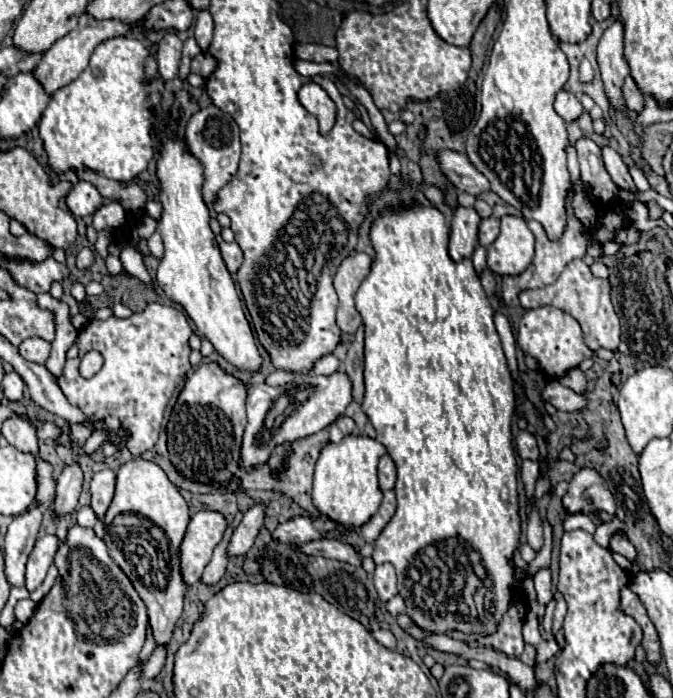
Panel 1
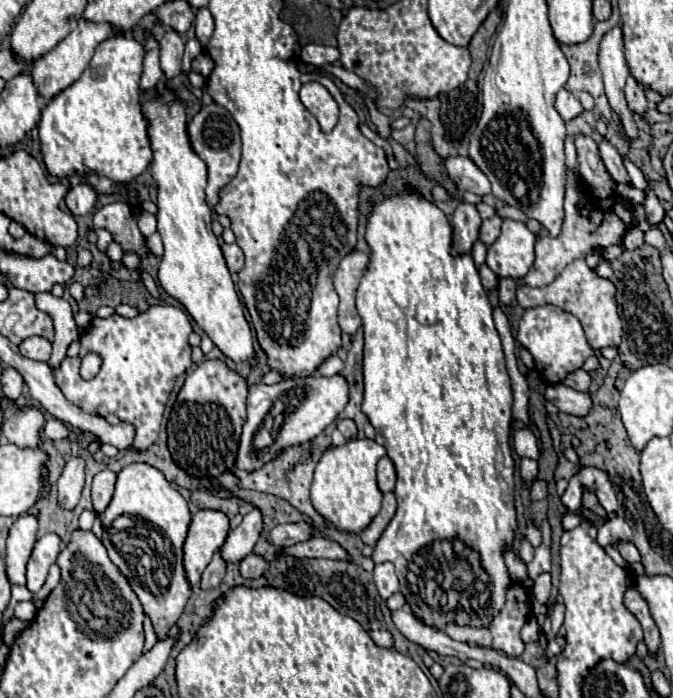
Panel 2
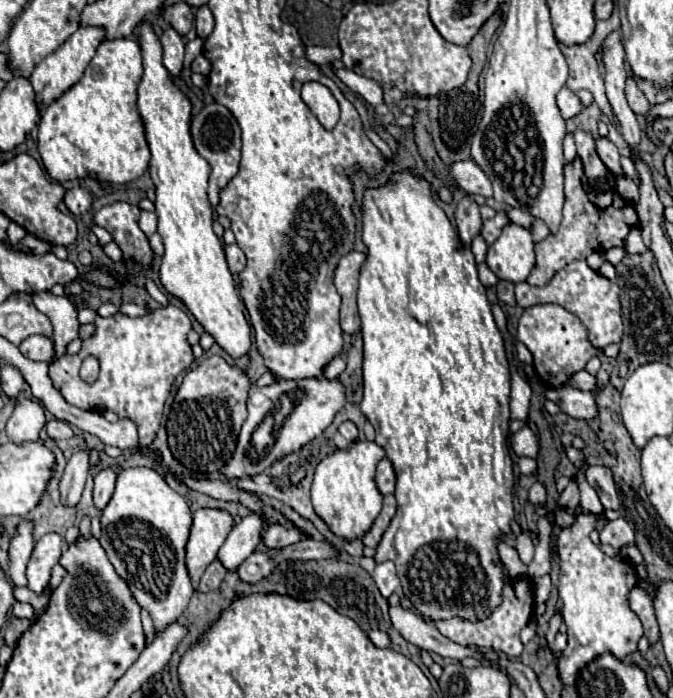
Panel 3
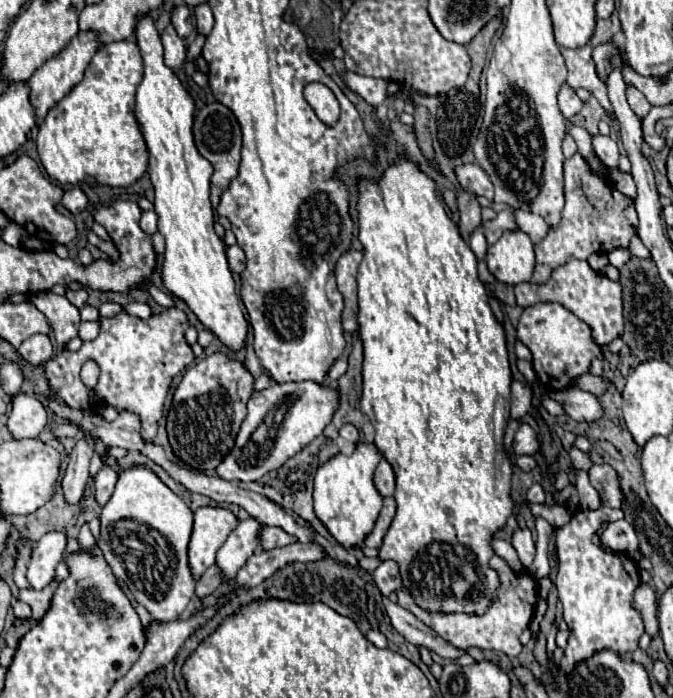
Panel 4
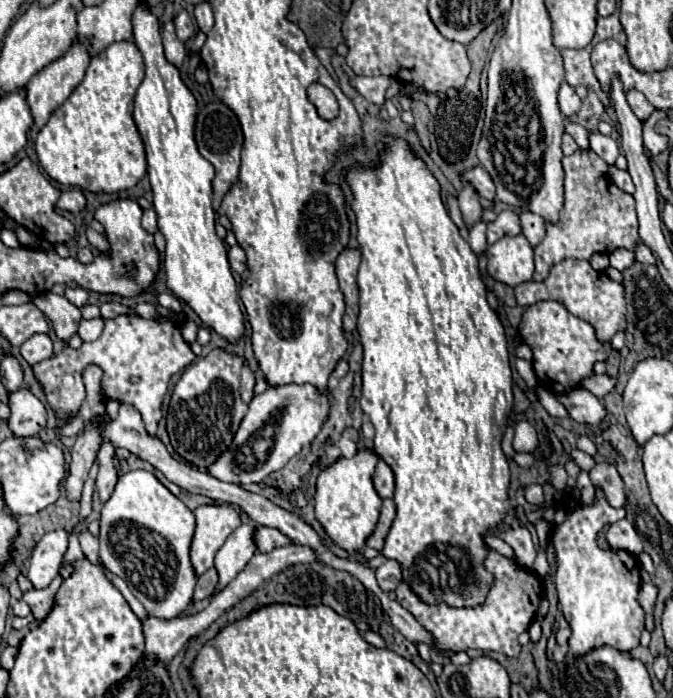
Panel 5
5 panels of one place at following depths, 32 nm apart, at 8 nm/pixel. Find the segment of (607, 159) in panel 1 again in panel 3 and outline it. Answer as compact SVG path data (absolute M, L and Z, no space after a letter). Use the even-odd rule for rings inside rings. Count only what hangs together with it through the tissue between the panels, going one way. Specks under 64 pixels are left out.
M596 138L594 140L596 144L596 152L600 156L600 160L606 164L606 168L616 174L616 176L622 176L622 168L620 168L620 154L618 154L618 148L616 144L610 140L610 138Z

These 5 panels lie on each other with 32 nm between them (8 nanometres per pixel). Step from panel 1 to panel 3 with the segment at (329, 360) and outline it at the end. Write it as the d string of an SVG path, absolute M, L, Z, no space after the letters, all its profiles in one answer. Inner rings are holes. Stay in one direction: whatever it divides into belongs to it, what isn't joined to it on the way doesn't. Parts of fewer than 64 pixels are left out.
M336 356L336 358L326 366L326 370L324 370L324 378L334 380L334 378L338 378L338 376L344 372L344 368L346 368L346 360L344 360L342 356Z

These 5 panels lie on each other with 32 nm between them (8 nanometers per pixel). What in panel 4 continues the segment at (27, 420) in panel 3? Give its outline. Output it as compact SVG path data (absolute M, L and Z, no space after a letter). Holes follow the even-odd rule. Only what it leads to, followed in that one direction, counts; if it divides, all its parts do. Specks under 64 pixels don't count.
M18 392L12 396L12 412L8 416L8 430L14 438L38 438L46 426L46 408L34 394Z

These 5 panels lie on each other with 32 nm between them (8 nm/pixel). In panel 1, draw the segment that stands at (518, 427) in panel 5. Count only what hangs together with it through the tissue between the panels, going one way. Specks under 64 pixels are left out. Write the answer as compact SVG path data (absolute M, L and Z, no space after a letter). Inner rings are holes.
M520 430L520 432L516 434L516 438L514 438L514 444L516 444L516 452L518 452L518 456L520 456L522 460L524 460L524 458L528 458L528 460L538 460L540 452L538 452L538 444L536 444L534 434L530 434L528 430Z

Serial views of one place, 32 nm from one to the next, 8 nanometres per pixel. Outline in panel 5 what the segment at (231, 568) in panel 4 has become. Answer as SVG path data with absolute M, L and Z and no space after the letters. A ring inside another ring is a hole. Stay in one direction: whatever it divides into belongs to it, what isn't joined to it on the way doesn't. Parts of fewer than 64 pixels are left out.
M242 524L228 536L226 544L216 552L214 568L218 572L218 584L216 584L214 594L226 588L238 576L238 572L246 568L248 560L254 556L256 544L252 540L252 534L254 534L254 526Z

